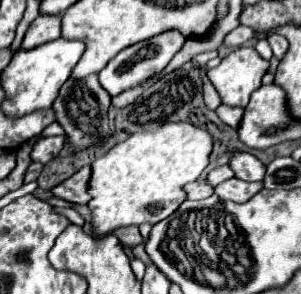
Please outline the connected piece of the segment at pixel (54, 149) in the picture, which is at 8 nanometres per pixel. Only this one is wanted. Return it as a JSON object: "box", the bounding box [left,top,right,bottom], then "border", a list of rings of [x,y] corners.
{"box":[31,137,65,163],"border":[[[41,137],[31,151],[31,159],[39,161],[39,163],[49,163],[53,157],[59,155],[59,151],[63,149],[65,137]]]}

